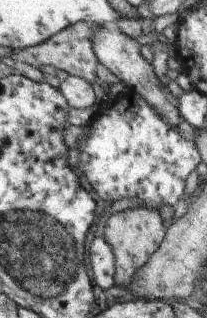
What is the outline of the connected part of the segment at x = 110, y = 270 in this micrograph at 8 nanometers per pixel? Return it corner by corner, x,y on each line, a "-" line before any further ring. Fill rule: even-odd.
105,236
91,241
91,263
94,283
103,289
115,287
117,283
116,256

